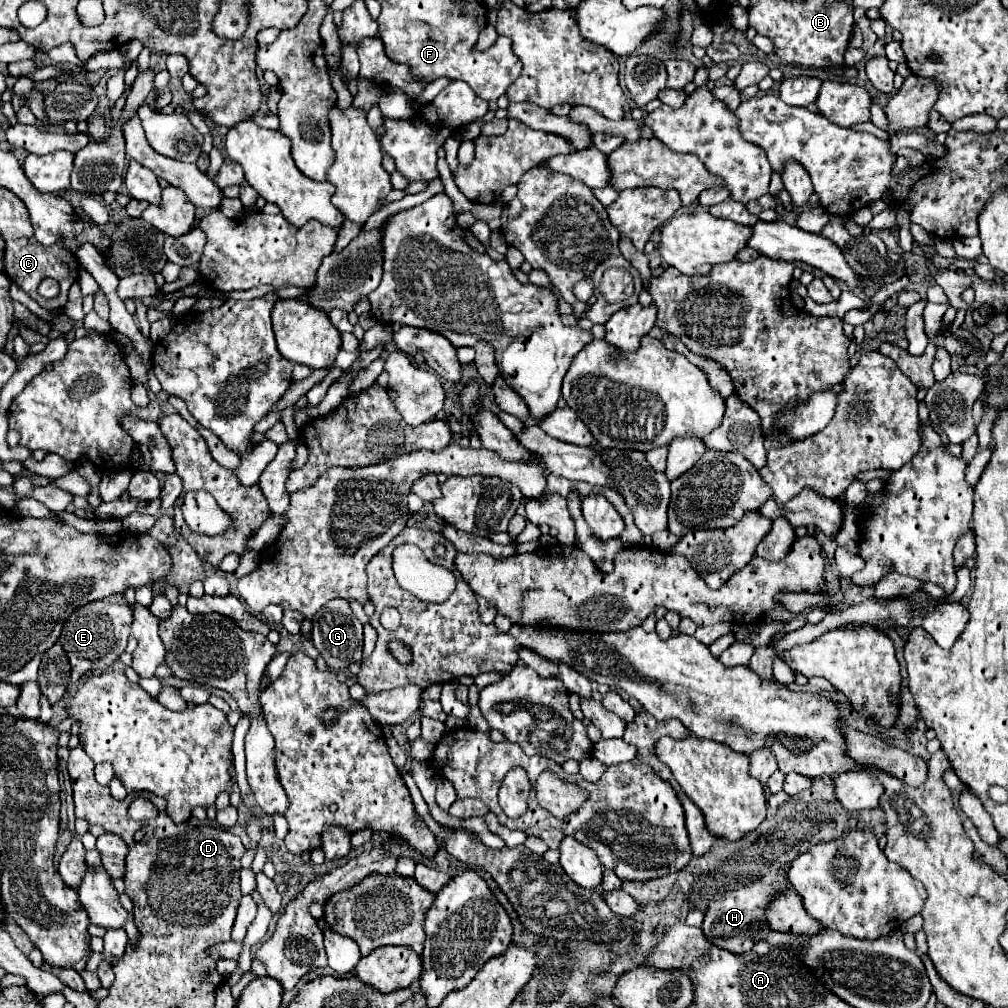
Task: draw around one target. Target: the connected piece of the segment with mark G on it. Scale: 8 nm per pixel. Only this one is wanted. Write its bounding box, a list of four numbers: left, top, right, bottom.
[311,599,363,671]

